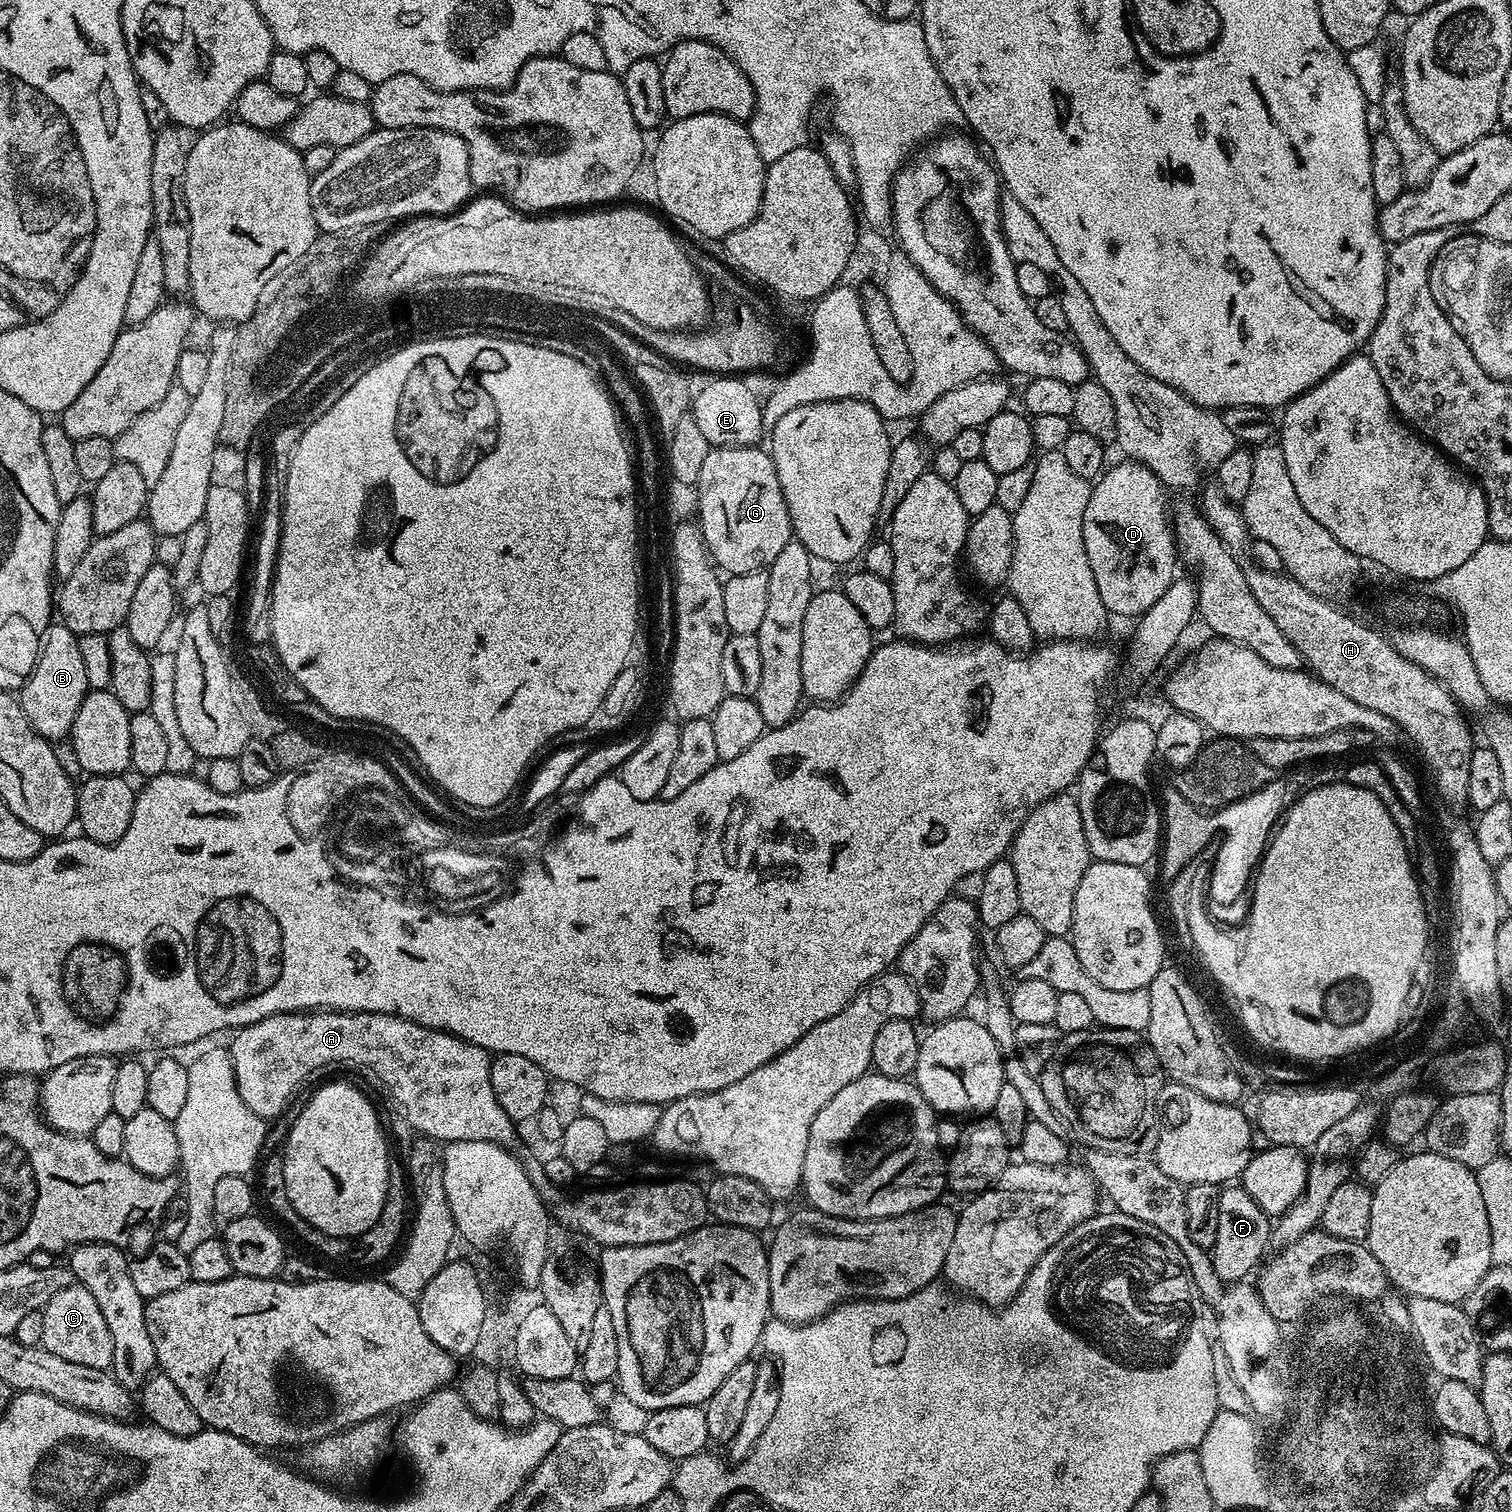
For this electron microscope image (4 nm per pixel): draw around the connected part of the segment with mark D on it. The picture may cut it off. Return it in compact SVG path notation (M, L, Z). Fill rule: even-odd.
M1124 464L1118 465L1117 468L1109 467L1091 485L1084 511L1082 538L1086 546L1086 558L1090 558L1090 570L1094 570L1098 594L1113 617L1143 616L1146 610L1150 610L1150 606L1154 606L1154 602L1158 602L1158 598L1162 598L1162 594L1177 575L1176 537L1170 523L1168 500L1164 497L1165 485L1160 483L1160 479L1150 469L1143 466L1135 467L1127 468Z

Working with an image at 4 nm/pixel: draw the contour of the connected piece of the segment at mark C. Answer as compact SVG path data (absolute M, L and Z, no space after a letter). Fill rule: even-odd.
M75 1282L66 1286L66 1290L58 1290L58 1294L54 1294L50 1302L46 1302L41 1316L40 1344L43 1348L58 1354L58 1358L67 1358L70 1362L96 1364L103 1356L105 1359L105 1346L110 1345L110 1329L102 1319L102 1309L98 1307L98 1302L94 1302L90 1290L86 1290L81 1284Z

